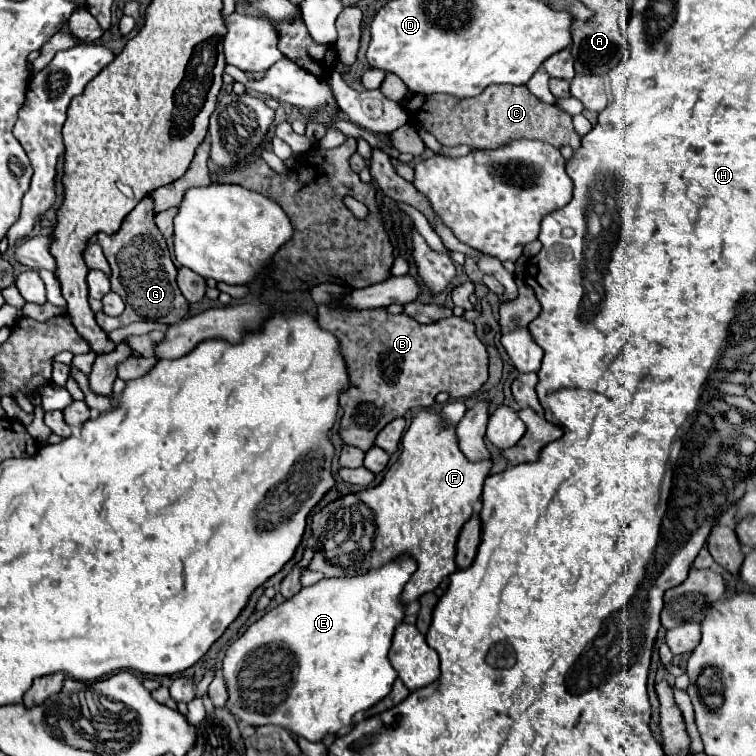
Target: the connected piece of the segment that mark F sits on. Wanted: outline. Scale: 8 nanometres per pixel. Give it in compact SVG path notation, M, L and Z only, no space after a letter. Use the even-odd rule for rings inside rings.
M479 400L473 408L469 408L465 412L463 420L457 424L457 434L455 434L455 426L443 426L443 414L441 412L421 410L413 418L409 430L403 434L401 454L399 454L397 462L385 474L383 482L375 488L367 488L363 492L348 494L337 499L315 513L312 517L312 534L316 538L323 536L326 524L339 508L349 508L359 502L371 504L375 523L375 537L371 556L367 556L365 566L367 568L379 568L379 566L387 564L391 558L397 558L399 554L411 554L417 560L417 572L405 584L403 602L409 604L409 602L417 600L419 596L423 596L425 592L433 592L445 576L449 576L457 570L457 566L455 566L457 536L461 532L461 526L471 518L473 502L477 502L481 498L483 482L489 476L489 470L493 466L491 460L483 460L483 458L489 458L489 452L487 452L485 442L483 442L487 420L489 420L489 400Z

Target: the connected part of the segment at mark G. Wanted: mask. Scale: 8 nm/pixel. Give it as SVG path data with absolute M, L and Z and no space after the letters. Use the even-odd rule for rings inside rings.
M149 196L143 198L127 214L117 234L113 236L99 234L97 242L101 244L105 258L111 264L111 290L117 292L125 302L125 310L117 318L107 316L105 312L95 312L95 320L105 332L127 326L131 322L145 322L145 320L153 320L159 324L177 324L187 316L189 302L185 300L185 296L181 294L175 282L177 268L171 262L165 238L155 226L155 214L151 210ZM131 302L133 302L133 308L131 308Z

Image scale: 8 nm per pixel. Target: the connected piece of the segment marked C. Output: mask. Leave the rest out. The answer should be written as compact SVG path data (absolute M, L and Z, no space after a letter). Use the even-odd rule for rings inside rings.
M491 86L487 92L473 96L471 100L459 100L457 96L421 96L415 94L407 102L407 114L413 124L421 122L443 146L471 146L471 148L499 148L509 140L531 138L549 142L555 148L571 146L579 148L581 136L575 132L571 114L557 104L545 104L531 96L527 86Z

